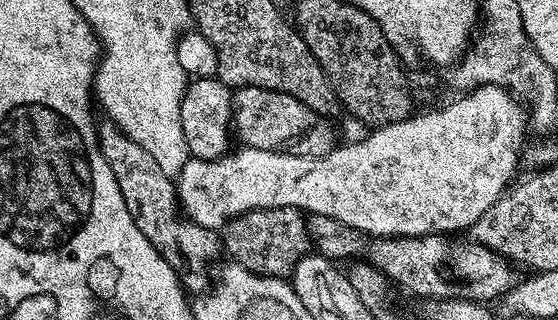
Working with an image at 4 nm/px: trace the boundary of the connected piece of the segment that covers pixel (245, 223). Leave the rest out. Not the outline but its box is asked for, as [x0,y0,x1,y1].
[223,208,310,277]

